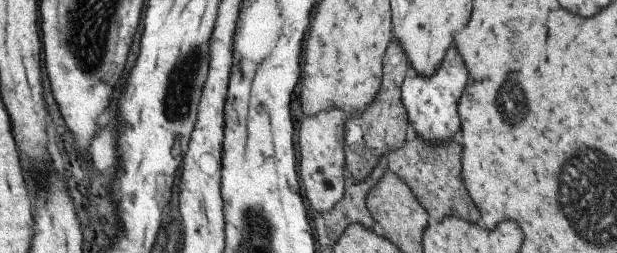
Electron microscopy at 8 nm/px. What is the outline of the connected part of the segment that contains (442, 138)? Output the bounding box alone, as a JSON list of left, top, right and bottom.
[400,48,468,145]

